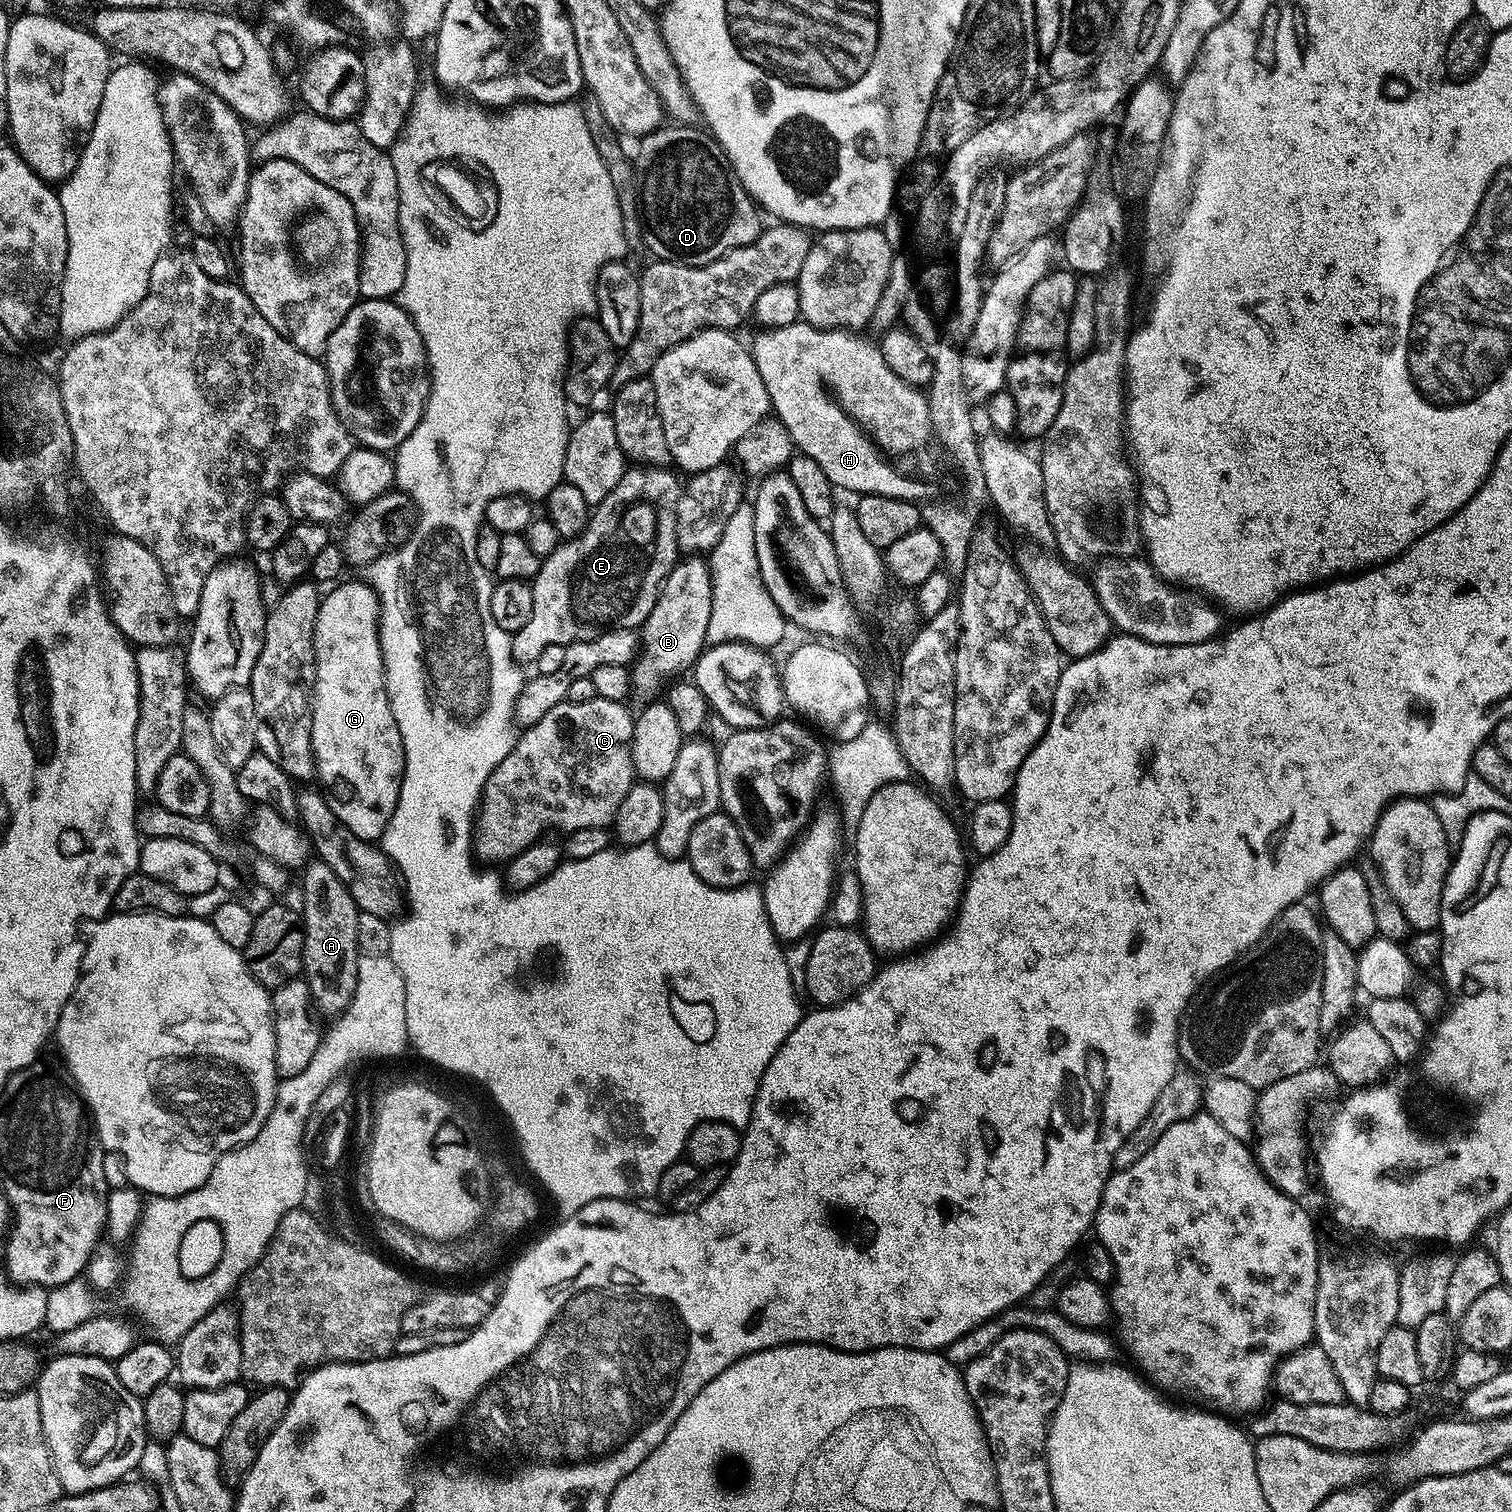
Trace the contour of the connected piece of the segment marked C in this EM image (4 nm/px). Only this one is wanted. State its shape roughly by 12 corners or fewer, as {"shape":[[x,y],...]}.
{"shape":[[596,695],[517,735],[484,787],[479,859],[608,828],[634,712]]}

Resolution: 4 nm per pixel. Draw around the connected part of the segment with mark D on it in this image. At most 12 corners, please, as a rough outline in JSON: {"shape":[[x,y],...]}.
{"shape":[[661,126],[634,156],[647,251],[702,266],[761,213],[720,143]]}

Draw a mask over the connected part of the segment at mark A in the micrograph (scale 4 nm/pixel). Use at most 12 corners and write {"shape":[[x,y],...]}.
{"shape":[[309,859],[304,967],[315,1007],[338,1014],[356,989],[357,908]]}

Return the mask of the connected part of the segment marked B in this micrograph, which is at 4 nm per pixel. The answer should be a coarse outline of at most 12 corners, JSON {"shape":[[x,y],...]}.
{"shape":[[676,563],[642,625],[634,684],[691,669],[706,647],[712,569]]}

